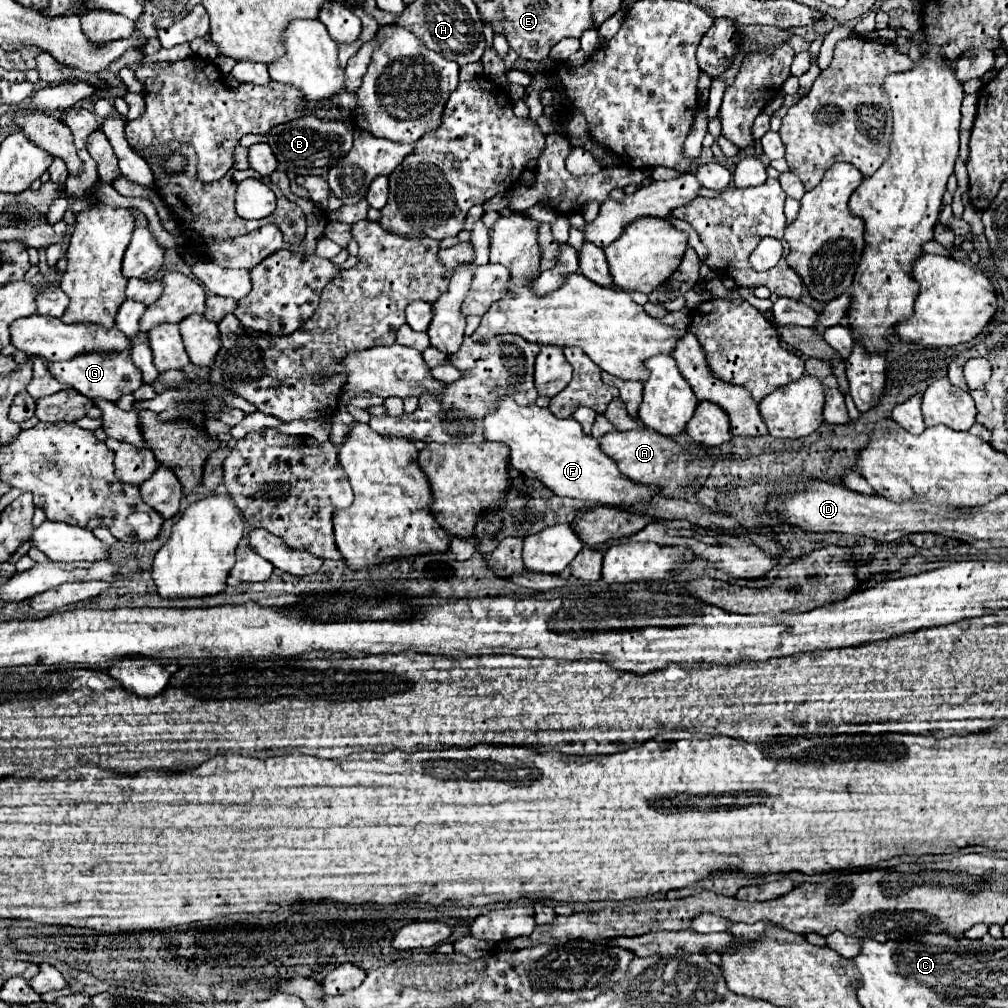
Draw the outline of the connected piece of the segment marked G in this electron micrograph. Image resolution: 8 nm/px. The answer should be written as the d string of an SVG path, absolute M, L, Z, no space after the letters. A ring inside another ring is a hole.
M130 349L124 351L112 351L112 355L102 351L88 351L80 353L74 359L60 361L60 363L48 363L50 373L64 385L74 387L82 395L90 399L104 399L104 401L116 401L124 393L134 393L142 385L142 371L132 363Z

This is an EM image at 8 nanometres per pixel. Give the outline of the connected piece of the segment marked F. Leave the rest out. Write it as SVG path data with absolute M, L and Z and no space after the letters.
M502 397L498 401L498 409L490 413L490 417L484 417L484 433L488 441L498 441L510 447L510 465L518 469L522 475L542 481L552 493L560 497L572 497L580 501L592 501L596 505L614 505L620 509L628 509L632 505L646 505L652 501L652 497L662 495L662 489L658 485L642 485L630 481L626 475L622 475L616 467L616 463L600 449L600 441L592 435L586 435L582 427L572 419L558 419L548 409L540 409L538 405L518 405L512 397Z

